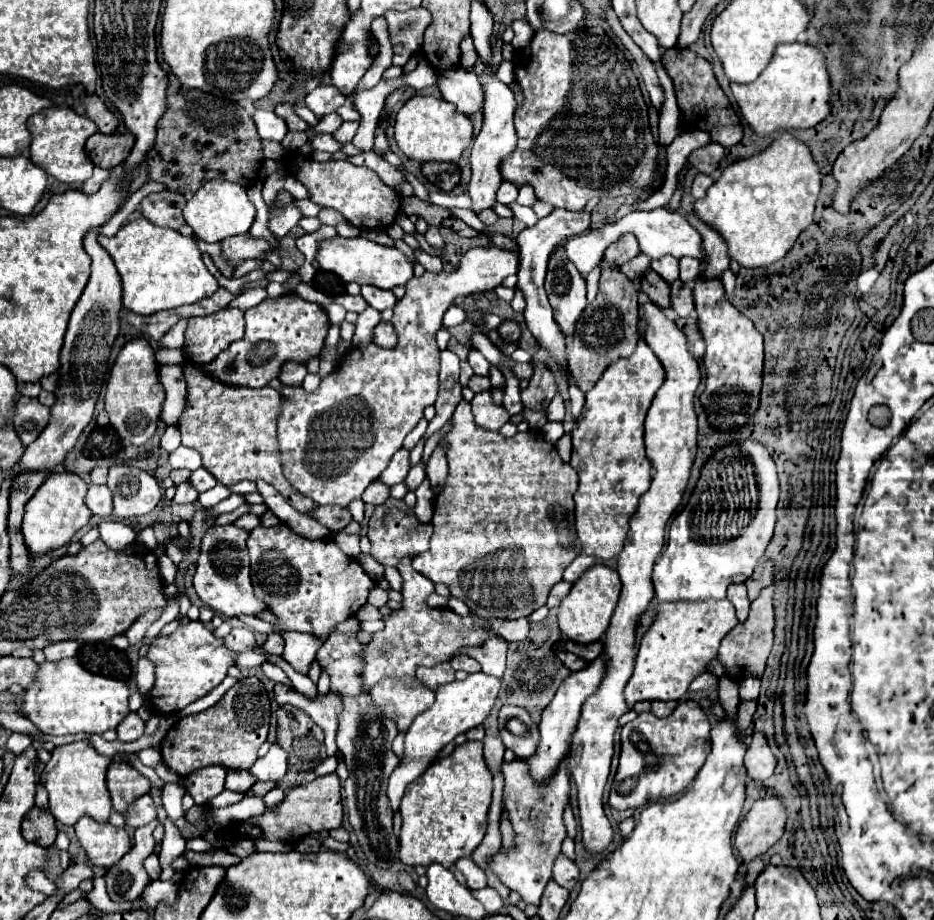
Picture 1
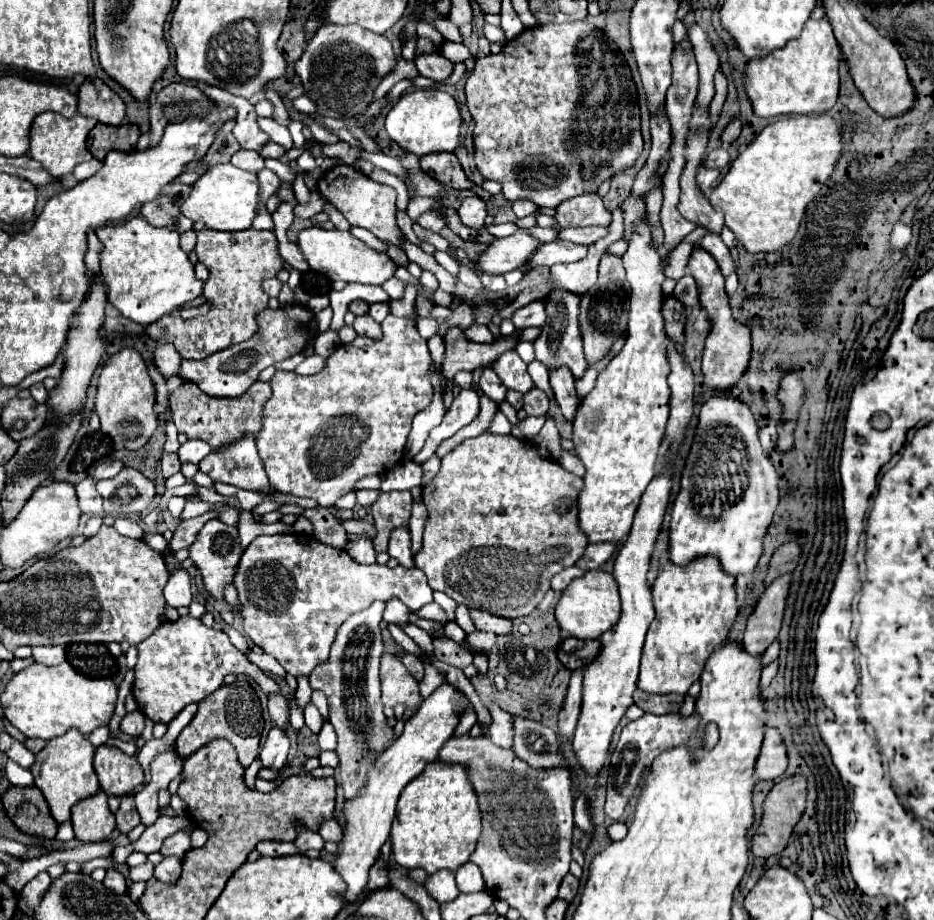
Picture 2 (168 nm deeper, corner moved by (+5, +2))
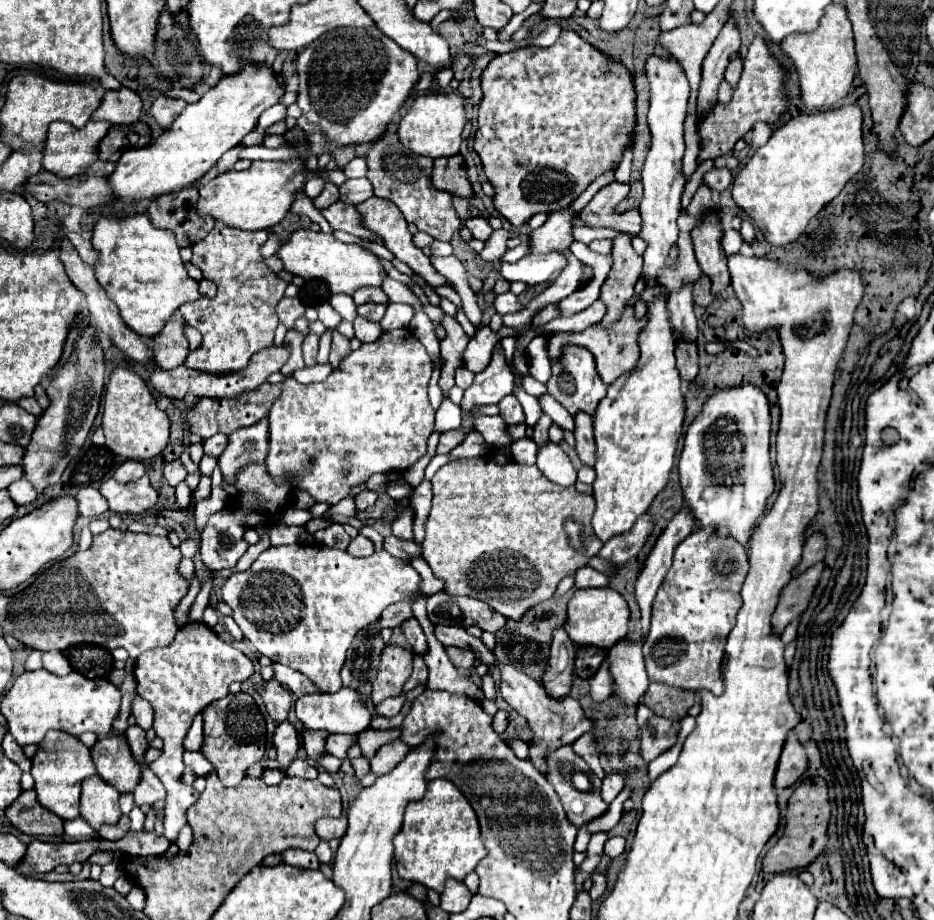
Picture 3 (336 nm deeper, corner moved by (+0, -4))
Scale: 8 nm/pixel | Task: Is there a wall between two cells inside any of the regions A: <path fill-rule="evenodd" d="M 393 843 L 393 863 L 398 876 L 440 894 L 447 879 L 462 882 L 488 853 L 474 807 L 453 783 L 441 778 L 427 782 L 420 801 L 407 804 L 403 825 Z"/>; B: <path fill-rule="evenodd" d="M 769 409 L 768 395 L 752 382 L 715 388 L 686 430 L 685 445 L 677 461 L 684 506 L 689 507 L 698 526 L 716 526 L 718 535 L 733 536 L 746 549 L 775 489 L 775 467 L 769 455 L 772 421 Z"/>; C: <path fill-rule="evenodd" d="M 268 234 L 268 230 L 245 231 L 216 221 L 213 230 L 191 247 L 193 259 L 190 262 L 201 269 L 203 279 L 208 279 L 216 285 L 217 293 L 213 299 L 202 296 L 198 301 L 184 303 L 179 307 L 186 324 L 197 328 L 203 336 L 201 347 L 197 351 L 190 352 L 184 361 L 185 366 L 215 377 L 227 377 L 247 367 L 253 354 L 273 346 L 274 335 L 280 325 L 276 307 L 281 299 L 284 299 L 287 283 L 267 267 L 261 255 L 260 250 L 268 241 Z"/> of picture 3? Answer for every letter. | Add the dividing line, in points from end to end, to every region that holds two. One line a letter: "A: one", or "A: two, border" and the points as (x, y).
A: one
B: one
C: one

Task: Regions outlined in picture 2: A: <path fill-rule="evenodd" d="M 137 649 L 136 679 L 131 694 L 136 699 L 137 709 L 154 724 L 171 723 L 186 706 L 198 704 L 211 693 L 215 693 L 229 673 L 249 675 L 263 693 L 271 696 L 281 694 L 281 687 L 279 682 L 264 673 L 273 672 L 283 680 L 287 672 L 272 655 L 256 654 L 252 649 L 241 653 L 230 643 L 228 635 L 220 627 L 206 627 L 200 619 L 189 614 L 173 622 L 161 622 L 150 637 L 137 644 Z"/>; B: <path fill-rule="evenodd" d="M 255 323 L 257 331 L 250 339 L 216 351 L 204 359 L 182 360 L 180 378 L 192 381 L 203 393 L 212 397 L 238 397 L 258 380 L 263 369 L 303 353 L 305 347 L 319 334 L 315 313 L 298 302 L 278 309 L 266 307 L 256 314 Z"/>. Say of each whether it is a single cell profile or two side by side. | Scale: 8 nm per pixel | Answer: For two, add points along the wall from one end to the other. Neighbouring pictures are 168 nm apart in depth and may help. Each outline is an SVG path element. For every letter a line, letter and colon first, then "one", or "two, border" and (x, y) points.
A: two, border (242, 654), (253, 663), (264, 672)
B: one

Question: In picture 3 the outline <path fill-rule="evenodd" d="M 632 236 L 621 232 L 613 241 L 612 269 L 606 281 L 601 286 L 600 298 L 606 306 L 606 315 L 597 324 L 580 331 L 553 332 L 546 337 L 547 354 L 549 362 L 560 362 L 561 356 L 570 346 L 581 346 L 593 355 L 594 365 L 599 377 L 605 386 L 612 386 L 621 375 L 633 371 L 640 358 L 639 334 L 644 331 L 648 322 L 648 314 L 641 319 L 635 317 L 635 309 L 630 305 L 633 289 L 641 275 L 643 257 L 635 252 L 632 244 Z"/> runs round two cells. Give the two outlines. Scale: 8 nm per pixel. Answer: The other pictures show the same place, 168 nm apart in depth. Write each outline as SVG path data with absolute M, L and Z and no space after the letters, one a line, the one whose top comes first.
M621 232L613 241L612 269L600 292L601 301L606 306L601 324L613 324L619 320L634 295L633 289L641 275L644 260L635 252L632 238L630 234Z
M630 303L622 311L621 318L613 324L592 324L580 331L553 332L546 337L549 362L560 362L561 356L570 346L581 346L593 355L594 365L605 386L612 386L621 375L633 371L640 358L639 334L644 331L648 322L648 314L641 319L635 317L635 309Z

